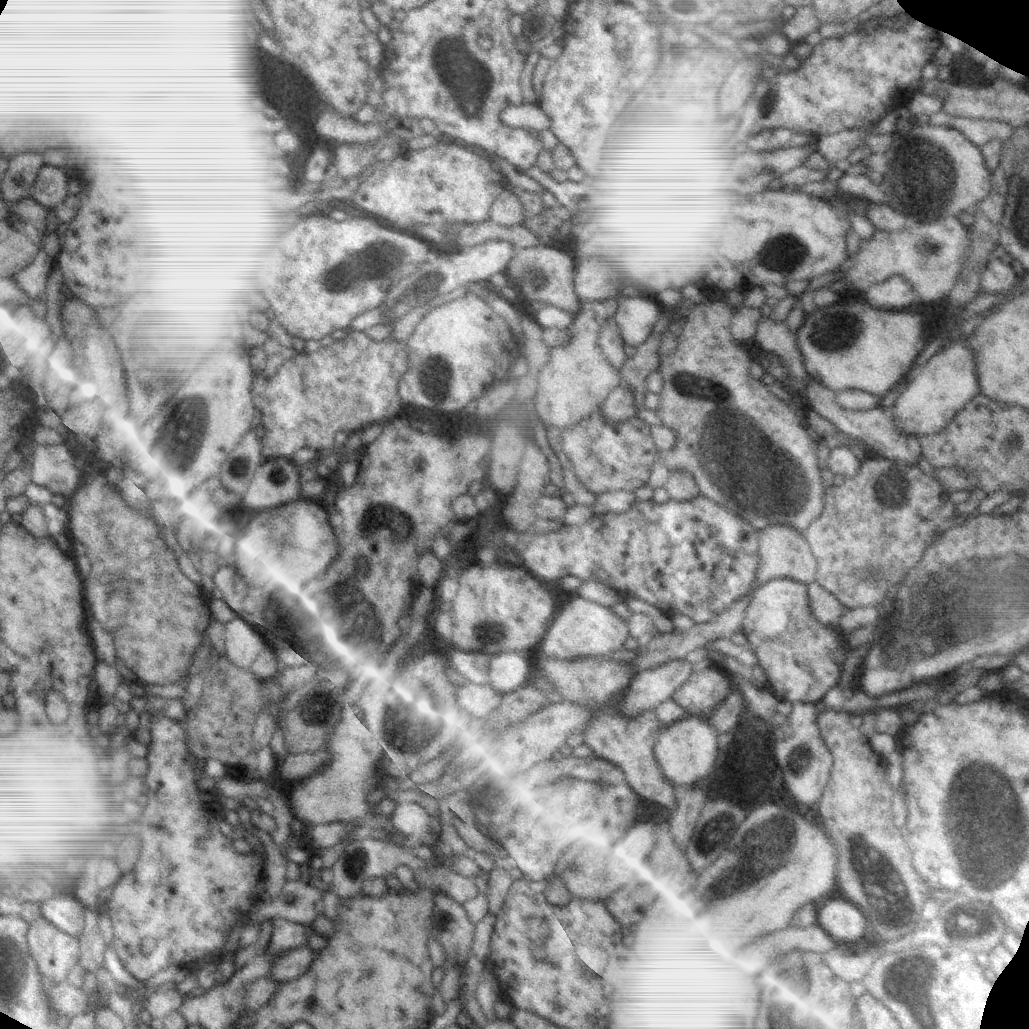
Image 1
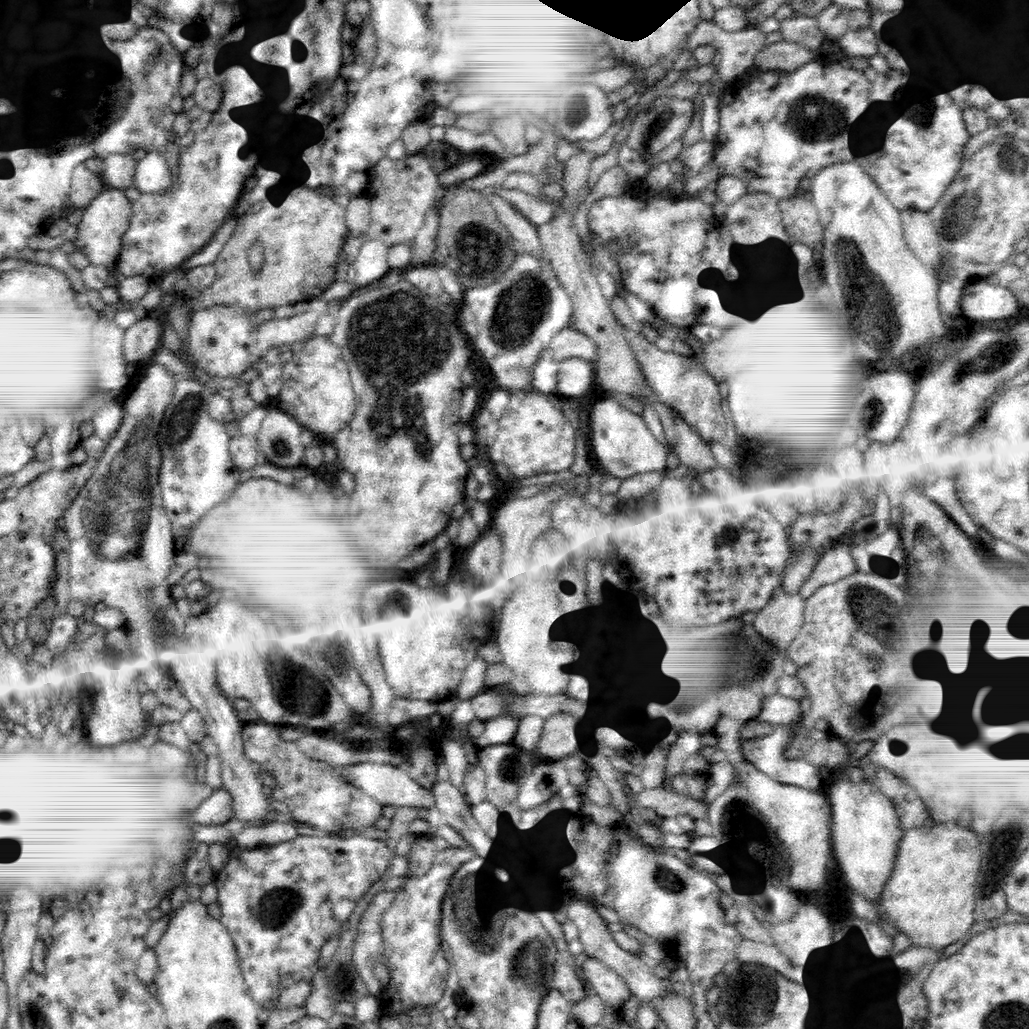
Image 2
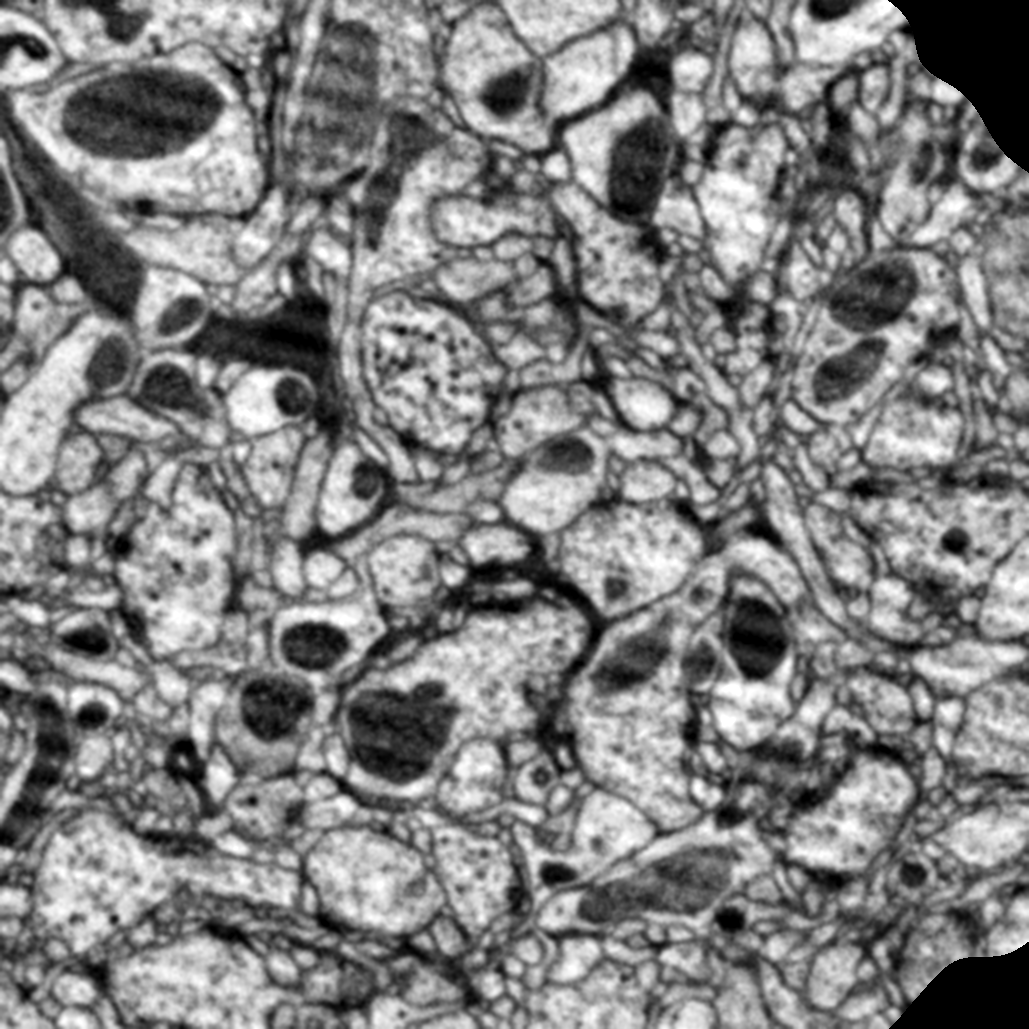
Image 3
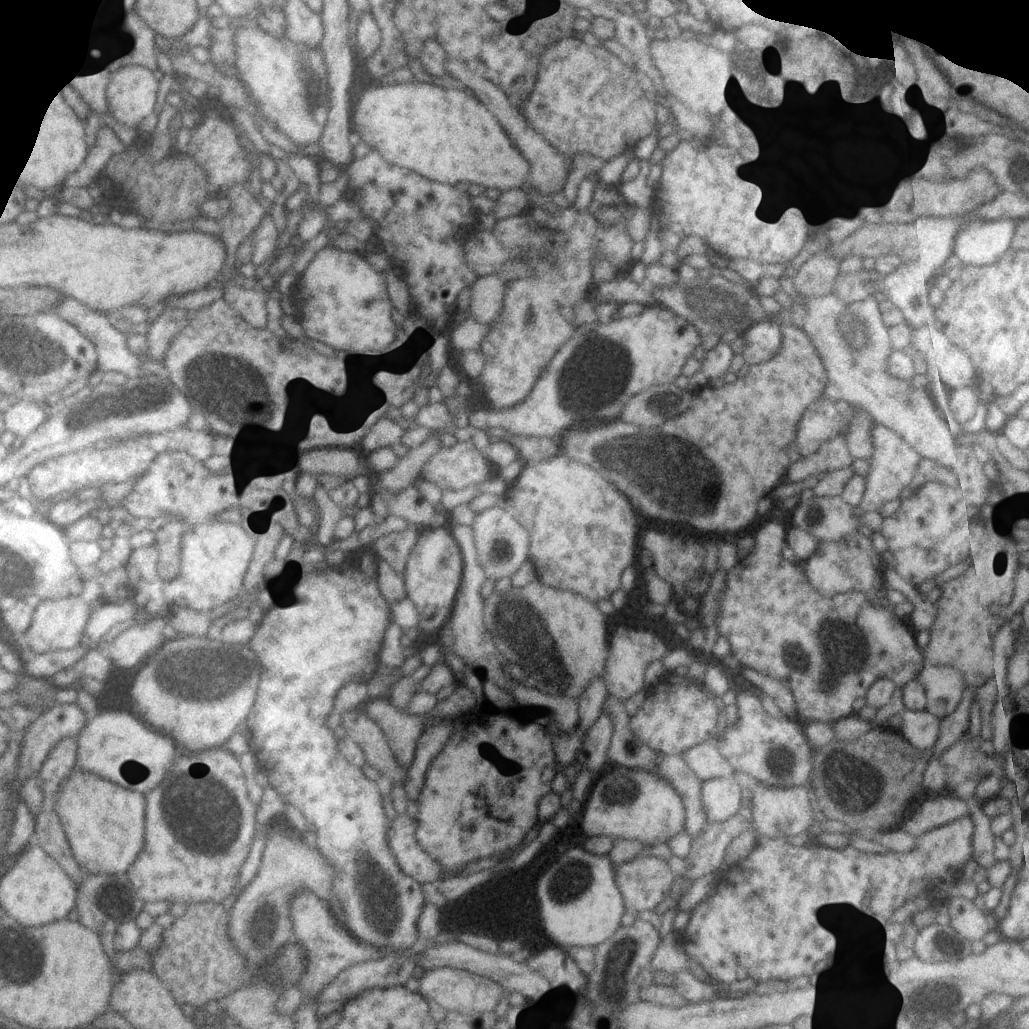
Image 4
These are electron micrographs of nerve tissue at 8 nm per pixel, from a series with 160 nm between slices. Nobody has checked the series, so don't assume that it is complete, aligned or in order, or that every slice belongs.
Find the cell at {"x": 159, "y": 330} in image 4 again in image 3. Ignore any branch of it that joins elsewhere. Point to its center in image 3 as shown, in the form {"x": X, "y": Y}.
{"x": 969, "y": 272}

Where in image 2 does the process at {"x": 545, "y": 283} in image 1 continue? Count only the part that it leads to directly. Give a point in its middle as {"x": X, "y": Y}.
{"x": 500, "y": 729}

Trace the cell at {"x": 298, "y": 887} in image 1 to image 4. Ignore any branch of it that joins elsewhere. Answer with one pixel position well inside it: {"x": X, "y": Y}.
{"x": 968, "y": 918}

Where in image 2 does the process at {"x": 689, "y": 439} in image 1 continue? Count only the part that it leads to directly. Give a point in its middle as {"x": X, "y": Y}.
{"x": 726, "y": 669}

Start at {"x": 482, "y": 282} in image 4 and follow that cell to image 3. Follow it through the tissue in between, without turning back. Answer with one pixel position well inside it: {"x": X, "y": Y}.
{"x": 847, "y": 562}

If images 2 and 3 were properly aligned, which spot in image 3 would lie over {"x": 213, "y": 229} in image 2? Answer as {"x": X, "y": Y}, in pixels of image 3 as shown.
{"x": 399, "y": 955}

